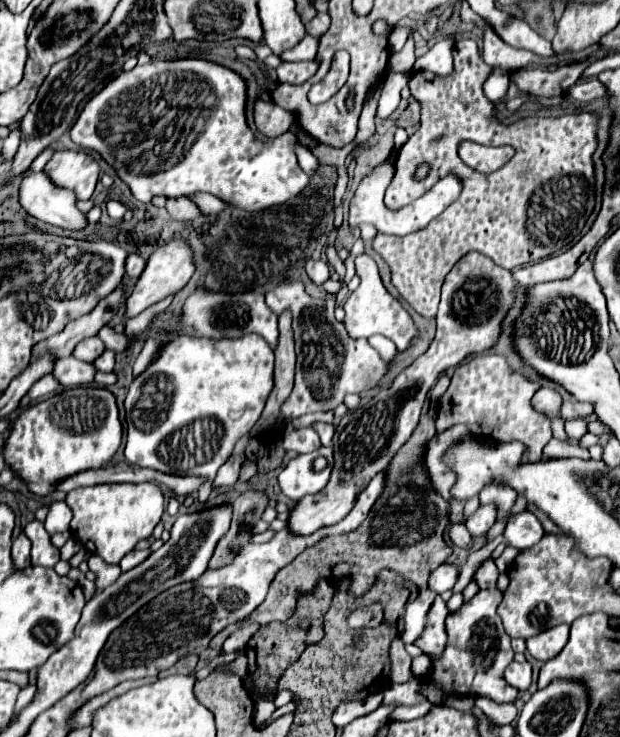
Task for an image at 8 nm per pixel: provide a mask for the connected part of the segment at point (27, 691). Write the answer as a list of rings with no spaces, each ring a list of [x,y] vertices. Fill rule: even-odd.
[[[30,683],[21,689],[15,704],[14,715],[20,713],[20,711],[24,709],[24,707],[27,707],[32,702],[32,699],[36,694],[36,689],[37,689],[36,685]]]

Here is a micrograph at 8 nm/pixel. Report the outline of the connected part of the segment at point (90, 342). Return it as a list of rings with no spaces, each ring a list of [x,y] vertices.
[[[90,337],[90,339],[84,339],[84,341],[80,341],[78,345],[76,345],[76,349],[74,349],[74,357],[76,359],[80,359],[80,361],[88,361],[88,363],[92,363],[94,359],[98,359],[102,353],[104,353],[104,343],[100,341],[100,337]]]

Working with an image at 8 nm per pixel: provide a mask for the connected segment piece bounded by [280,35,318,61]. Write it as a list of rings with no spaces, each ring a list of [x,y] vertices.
[[[306,35],[298,47],[288,49],[286,53],[280,53],[280,59],[282,61],[308,61],[316,57],[316,49],[318,49],[318,39]]]

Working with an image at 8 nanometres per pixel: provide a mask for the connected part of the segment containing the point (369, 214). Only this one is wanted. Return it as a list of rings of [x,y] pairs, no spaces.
[[[394,149],[388,158],[380,163],[374,173],[370,173],[368,177],[364,177],[364,181],[360,183],[360,187],[356,189],[352,201],[350,201],[350,225],[358,225],[362,221],[368,221],[372,223],[378,232],[382,232],[388,235],[405,236],[409,233],[418,231],[425,228],[429,222],[438,217],[446,205],[450,205],[450,201],[454,201],[454,197],[460,193],[460,181],[456,181],[456,177],[444,177],[442,181],[438,181],[438,185],[434,185],[434,189],[430,189],[430,193],[424,193],[418,201],[406,205],[406,209],[402,211],[390,211],[386,205],[384,205],[384,191],[386,187],[390,185],[394,175],[395,167],[392,165],[392,158],[396,155]]]

